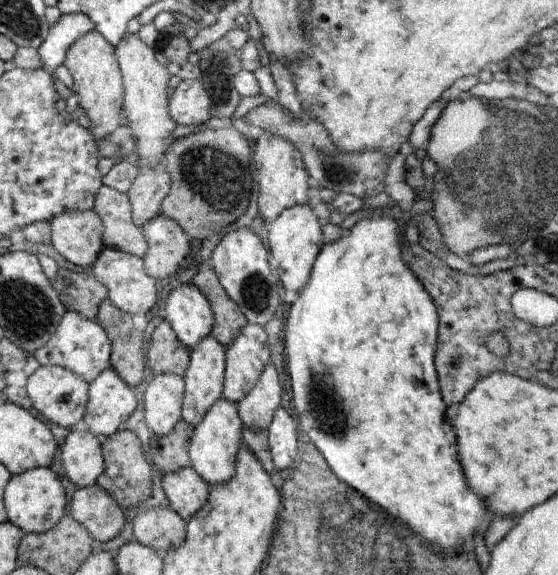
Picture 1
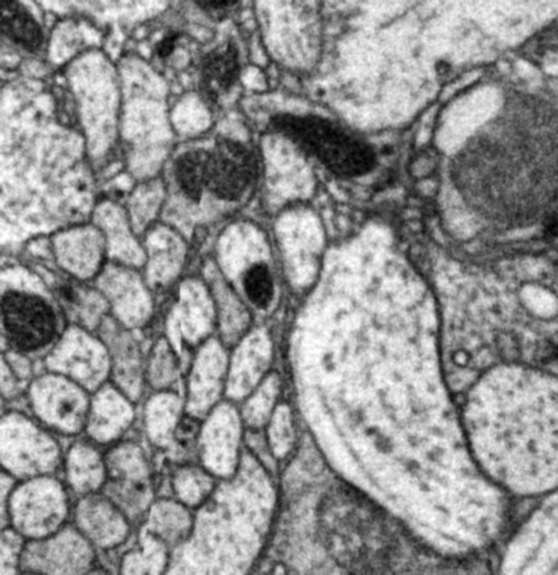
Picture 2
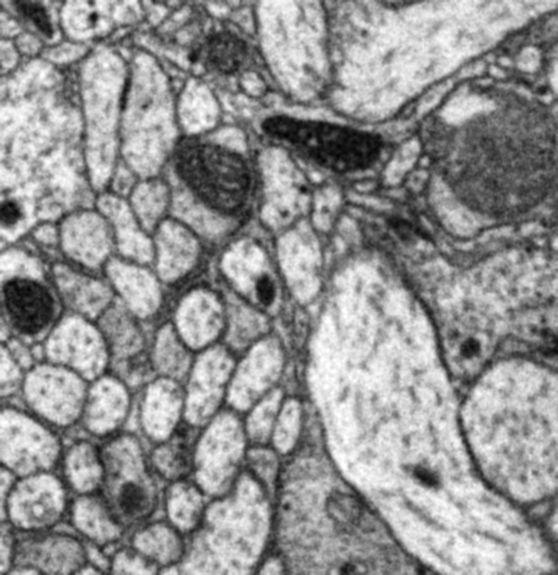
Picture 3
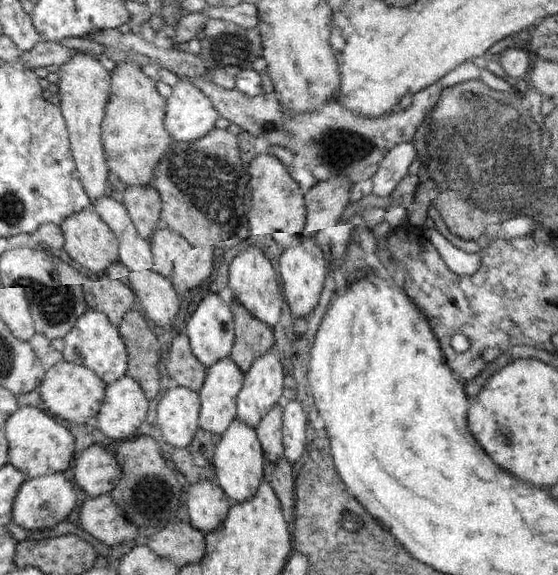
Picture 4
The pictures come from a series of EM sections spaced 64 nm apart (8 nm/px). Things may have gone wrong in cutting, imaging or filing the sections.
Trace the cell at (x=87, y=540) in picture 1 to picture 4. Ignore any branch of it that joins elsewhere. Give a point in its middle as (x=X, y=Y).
(x=61, y=558)

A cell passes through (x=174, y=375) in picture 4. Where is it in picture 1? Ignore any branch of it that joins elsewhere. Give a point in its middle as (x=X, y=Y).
(x=167, y=355)

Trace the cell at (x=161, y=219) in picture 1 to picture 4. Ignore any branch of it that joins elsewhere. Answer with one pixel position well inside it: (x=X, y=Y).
(x=192, y=258)

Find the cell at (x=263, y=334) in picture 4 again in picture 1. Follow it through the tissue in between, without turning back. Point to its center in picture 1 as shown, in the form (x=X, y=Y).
(x=229, y=322)

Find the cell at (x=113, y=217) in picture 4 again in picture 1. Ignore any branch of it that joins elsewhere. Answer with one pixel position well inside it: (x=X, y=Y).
(x=120, y=232)

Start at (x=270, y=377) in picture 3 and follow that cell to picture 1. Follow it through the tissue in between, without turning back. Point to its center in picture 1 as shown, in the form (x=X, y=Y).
(x=246, y=356)

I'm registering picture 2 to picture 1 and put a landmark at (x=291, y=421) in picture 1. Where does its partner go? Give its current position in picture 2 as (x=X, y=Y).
(x=289, y=416)

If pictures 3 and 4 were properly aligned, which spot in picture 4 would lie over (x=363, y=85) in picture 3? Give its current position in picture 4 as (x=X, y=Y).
(x=362, y=82)

